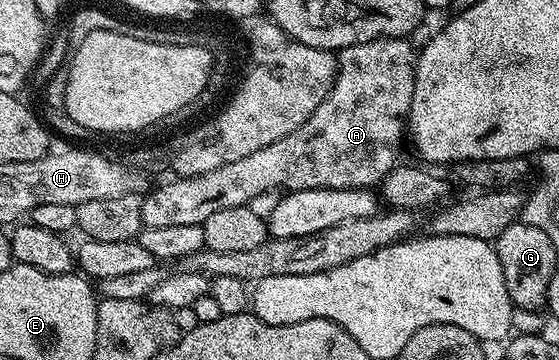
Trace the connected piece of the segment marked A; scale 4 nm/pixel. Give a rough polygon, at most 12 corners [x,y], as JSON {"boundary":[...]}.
{"boundary":[[407,38],[338,51],[304,123],[144,193],[149,228],[275,192],[378,187],[415,91]]}

